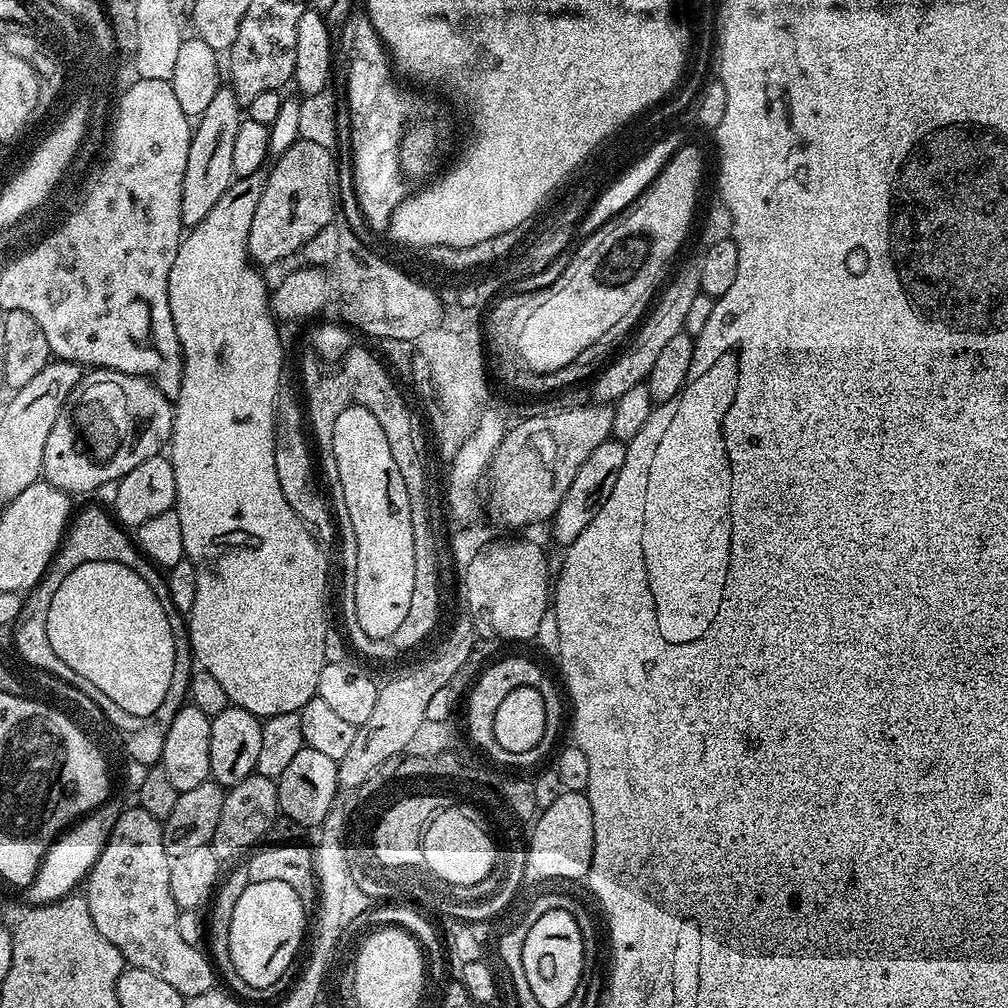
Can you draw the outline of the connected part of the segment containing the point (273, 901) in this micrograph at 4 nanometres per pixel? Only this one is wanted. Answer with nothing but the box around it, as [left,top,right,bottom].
[228,881,306,989]

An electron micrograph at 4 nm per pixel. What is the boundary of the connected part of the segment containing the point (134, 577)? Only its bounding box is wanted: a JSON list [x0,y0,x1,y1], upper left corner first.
[46,562,174,716]

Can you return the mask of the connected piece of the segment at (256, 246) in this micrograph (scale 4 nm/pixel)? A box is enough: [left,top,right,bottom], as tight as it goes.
[248,138,333,265]

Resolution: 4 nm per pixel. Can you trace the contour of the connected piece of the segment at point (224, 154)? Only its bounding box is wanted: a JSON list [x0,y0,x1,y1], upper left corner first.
[180,86,242,229]

